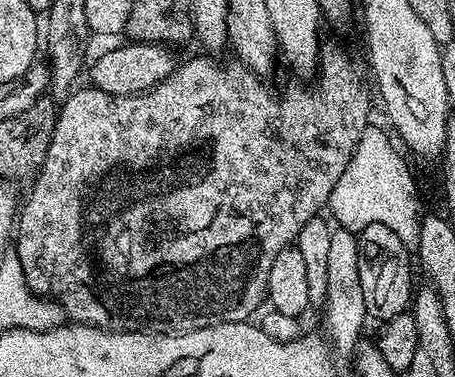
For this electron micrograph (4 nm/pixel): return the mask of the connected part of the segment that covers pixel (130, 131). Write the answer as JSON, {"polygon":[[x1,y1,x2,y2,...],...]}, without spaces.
{"polygon":[[323,45,318,72,312,84,294,84,298,86,288,87,282,98,273,94,266,87,267,83,241,62,213,62,210,59,213,57,202,57,206,58,190,58,183,66,182,63,177,65,166,79,145,93,112,95,95,88,78,88,65,95,63,102,66,103,57,107,52,140,42,161,42,169,33,179,34,187,21,203,16,218,16,253,30,289,57,302,71,323,119,332,138,332,143,328,181,332,221,322,253,319,258,305,267,301,268,272,272,272,276,256,280,256,280,252,297,239,300,228,304,228,308,220,319,217,329,207,336,180,340,180,344,168,348,168,360,136,371,125,372,90,368,85,367,67,363,63,361,66,342,46]]}

